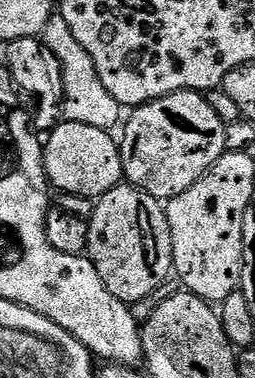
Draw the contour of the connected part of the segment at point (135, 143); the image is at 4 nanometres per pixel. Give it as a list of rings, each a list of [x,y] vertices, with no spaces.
[[[183,89],[145,105],[137,105],[129,113],[132,114],[129,117],[127,114],[122,125],[124,134],[119,134],[118,137],[124,168],[123,180],[135,189],[146,191],[161,203],[167,203],[172,198],[182,195],[182,191],[190,191],[190,187],[194,187],[194,183],[198,183],[198,179],[202,179],[202,175],[206,175],[210,167],[214,167],[217,159],[228,149],[227,125],[222,119],[218,119],[218,111],[210,107],[207,96],[195,89]]]

